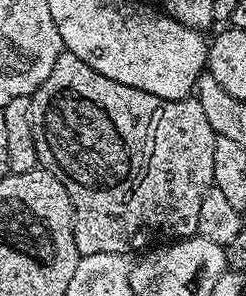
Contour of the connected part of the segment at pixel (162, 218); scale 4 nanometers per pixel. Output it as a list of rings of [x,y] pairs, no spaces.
[[[64,50],[60,54],[60,58],[56,58],[56,66],[52,66],[52,74],[48,74],[48,78],[44,78],[42,85],[30,97],[30,105],[32,106],[32,138],[36,146],[38,163],[41,167],[47,168],[62,183],[64,190],[68,190],[68,198],[74,207],[74,237],[79,257],[88,254],[112,254],[113,252],[130,254],[133,248],[146,250],[155,242],[162,242],[167,238],[189,238],[197,233],[200,202],[204,202],[204,194],[214,183],[212,150],[215,137],[212,126],[208,126],[208,118],[204,115],[198,99],[165,100],[156,98],[156,94],[136,90],[136,86],[124,86],[112,78],[104,78],[104,74],[92,70],[92,66],[88,66],[88,62],[80,62],[80,58],[76,58],[76,54]]]

